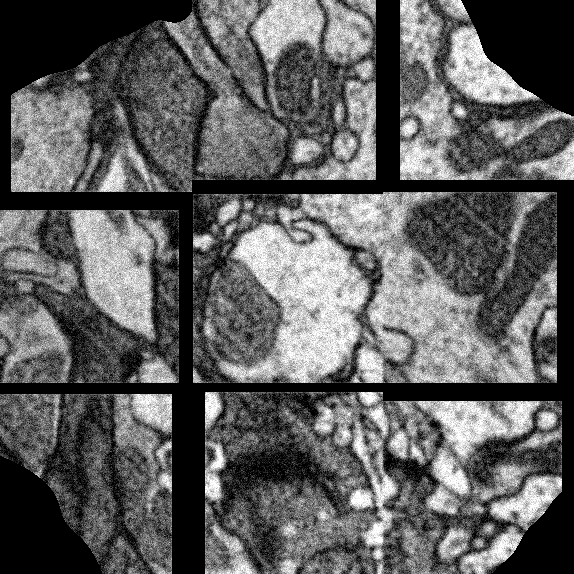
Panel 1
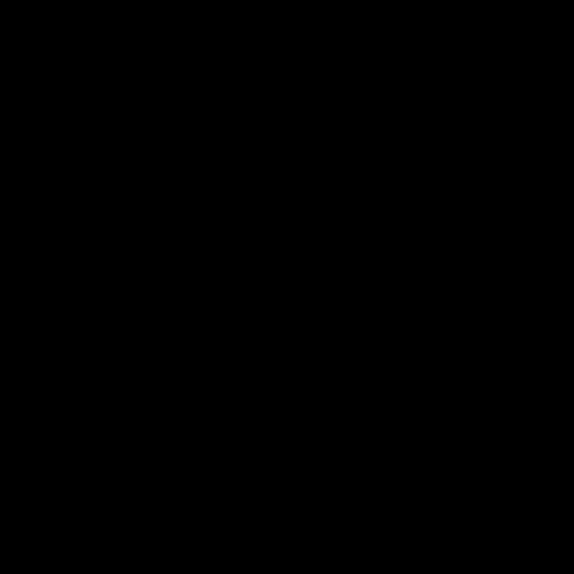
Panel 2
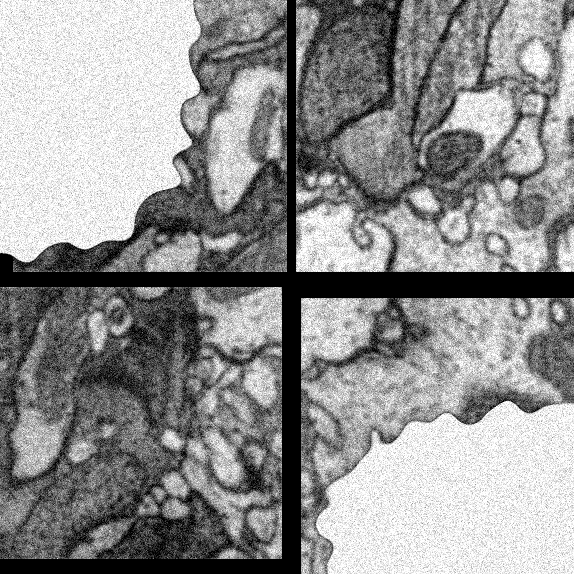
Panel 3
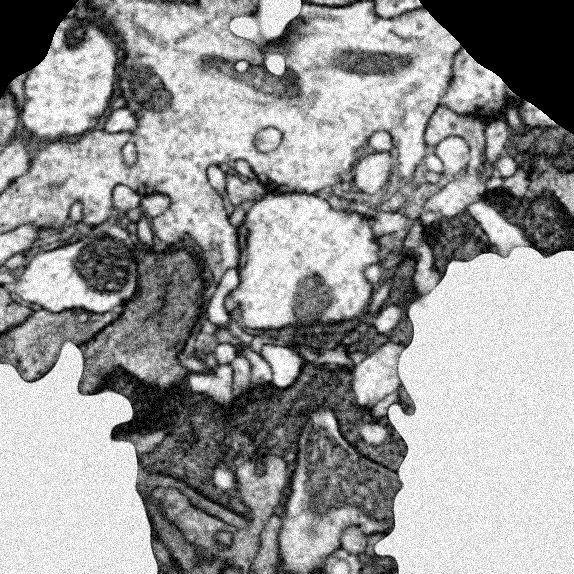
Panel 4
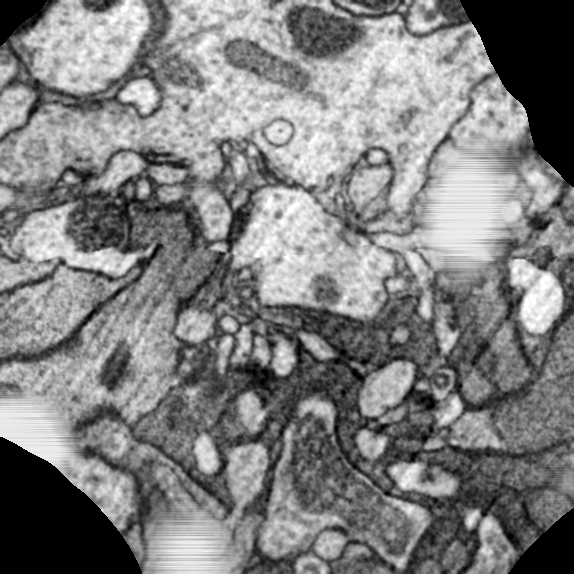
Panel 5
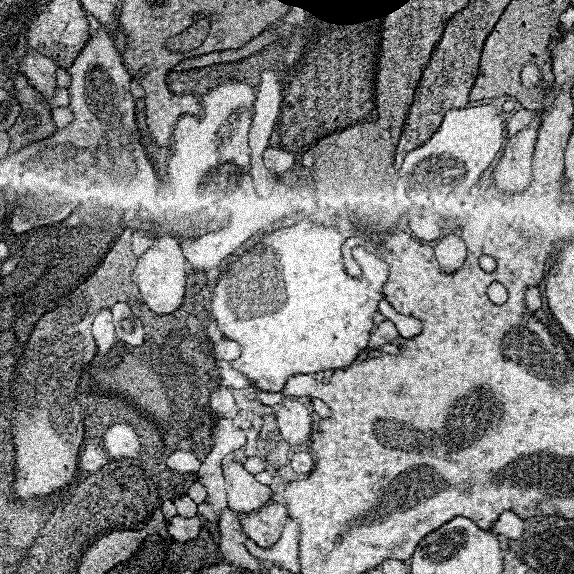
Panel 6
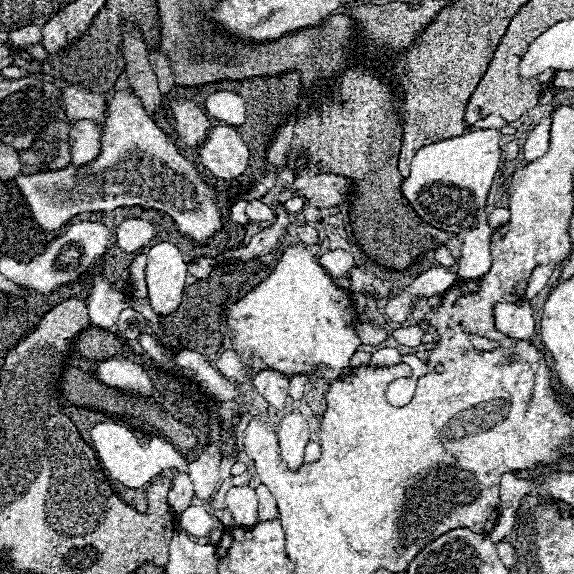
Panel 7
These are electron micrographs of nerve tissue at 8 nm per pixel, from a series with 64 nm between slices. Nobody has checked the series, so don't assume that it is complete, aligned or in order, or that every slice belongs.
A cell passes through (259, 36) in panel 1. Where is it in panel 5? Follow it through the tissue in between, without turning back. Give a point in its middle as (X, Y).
(85, 238)

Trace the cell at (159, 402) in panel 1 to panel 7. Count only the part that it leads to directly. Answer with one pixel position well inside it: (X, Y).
(166, 266)

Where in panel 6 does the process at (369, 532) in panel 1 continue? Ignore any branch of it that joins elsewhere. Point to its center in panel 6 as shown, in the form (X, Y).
(185, 507)

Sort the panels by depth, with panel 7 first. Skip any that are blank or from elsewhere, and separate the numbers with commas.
7, 5, 4, 6, 3, 1

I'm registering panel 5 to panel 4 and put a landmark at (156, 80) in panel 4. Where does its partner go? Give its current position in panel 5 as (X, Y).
(186, 61)

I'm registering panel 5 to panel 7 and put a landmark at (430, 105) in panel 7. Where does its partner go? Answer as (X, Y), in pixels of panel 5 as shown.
(73, 306)

